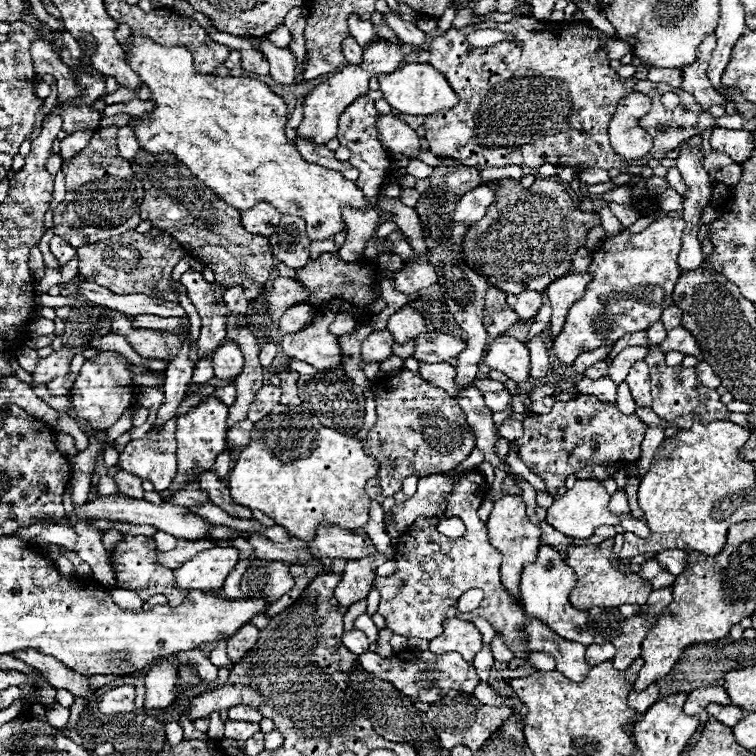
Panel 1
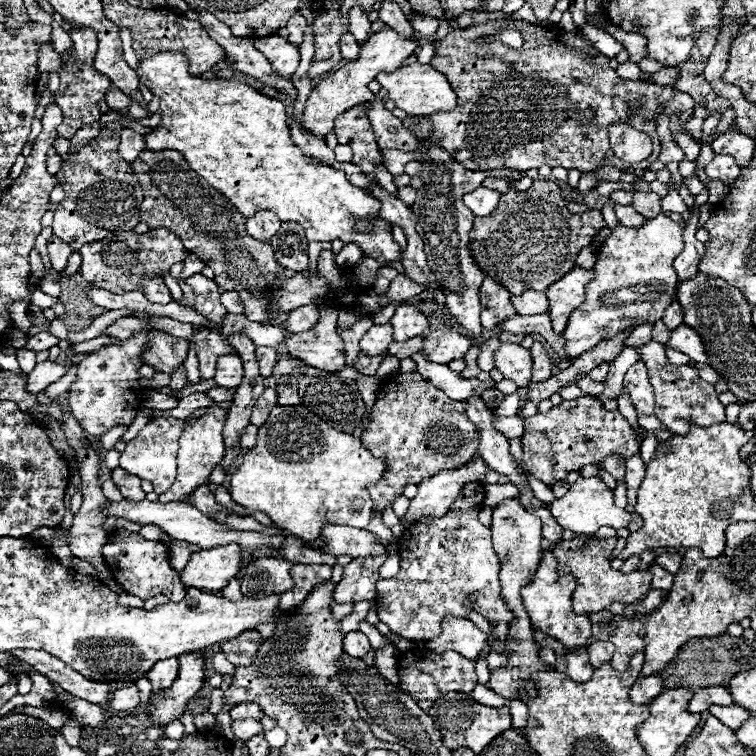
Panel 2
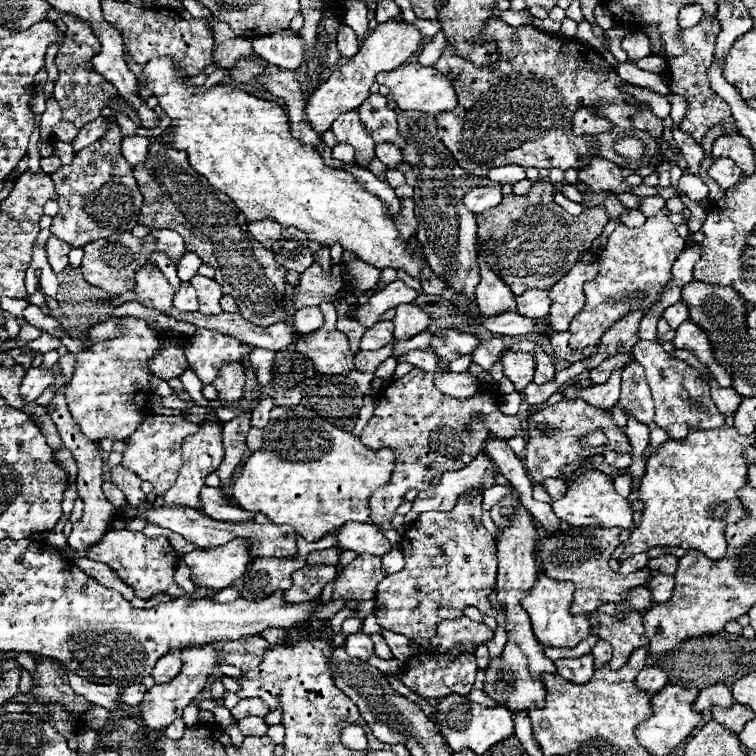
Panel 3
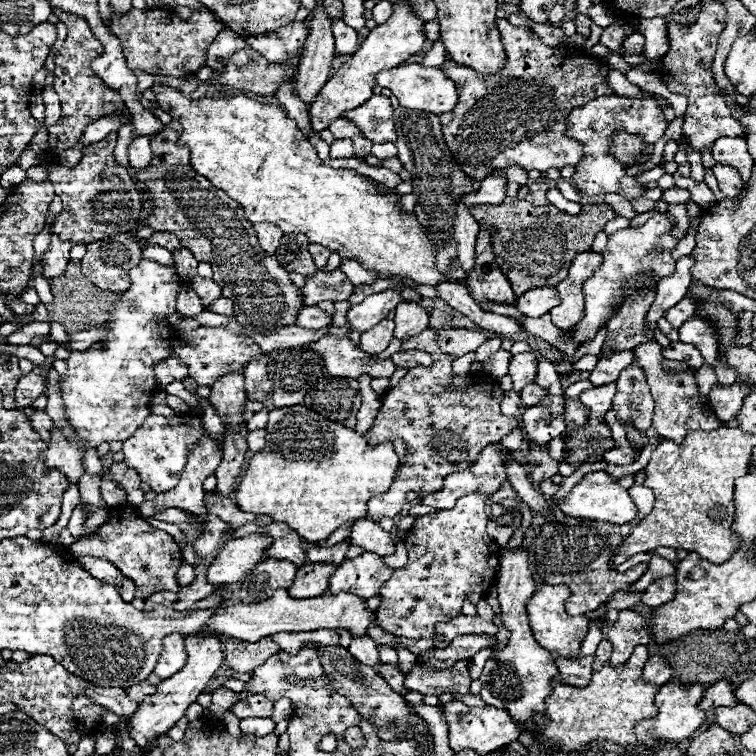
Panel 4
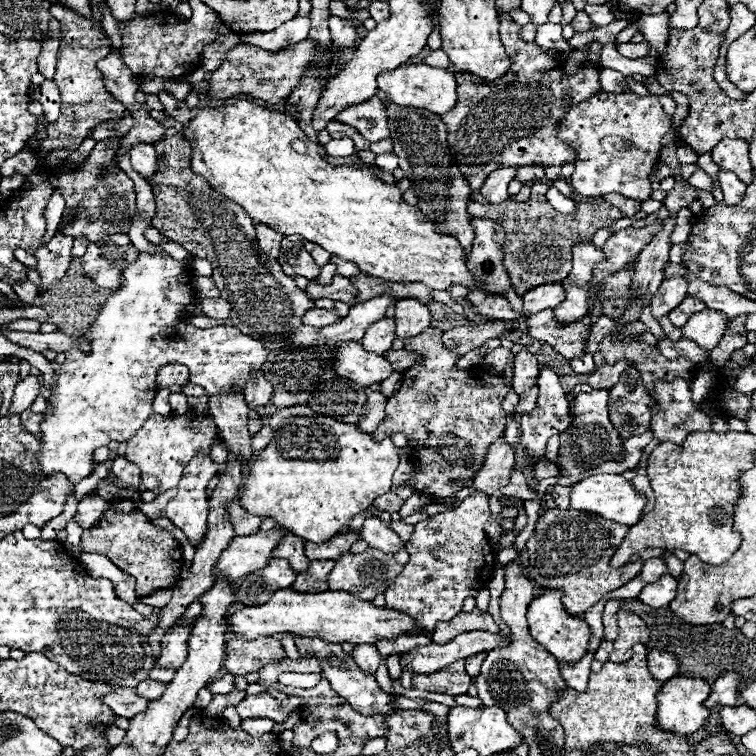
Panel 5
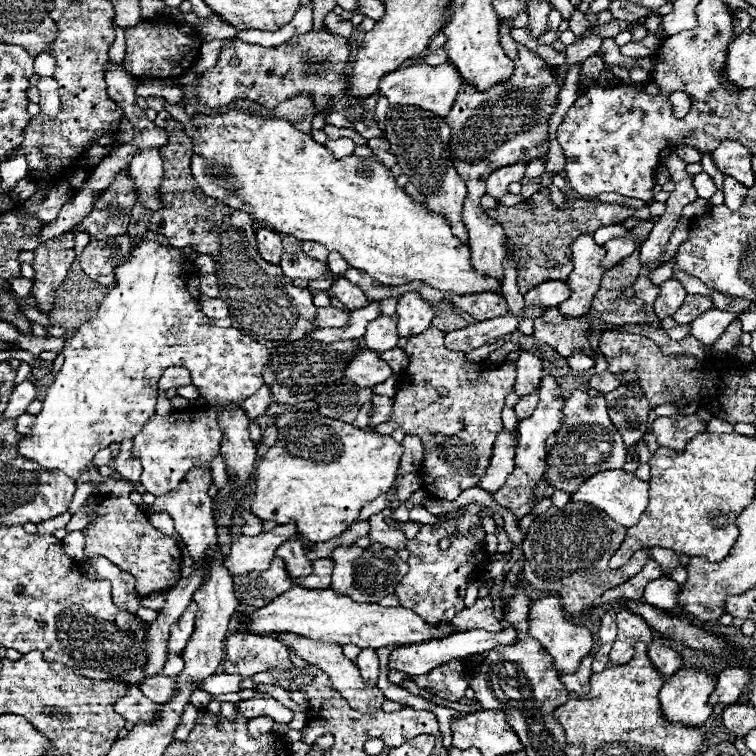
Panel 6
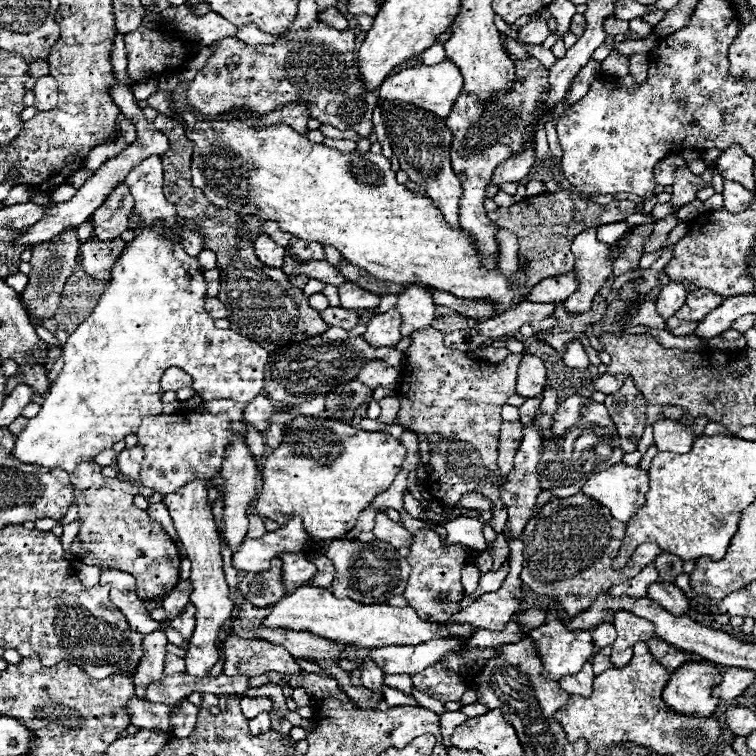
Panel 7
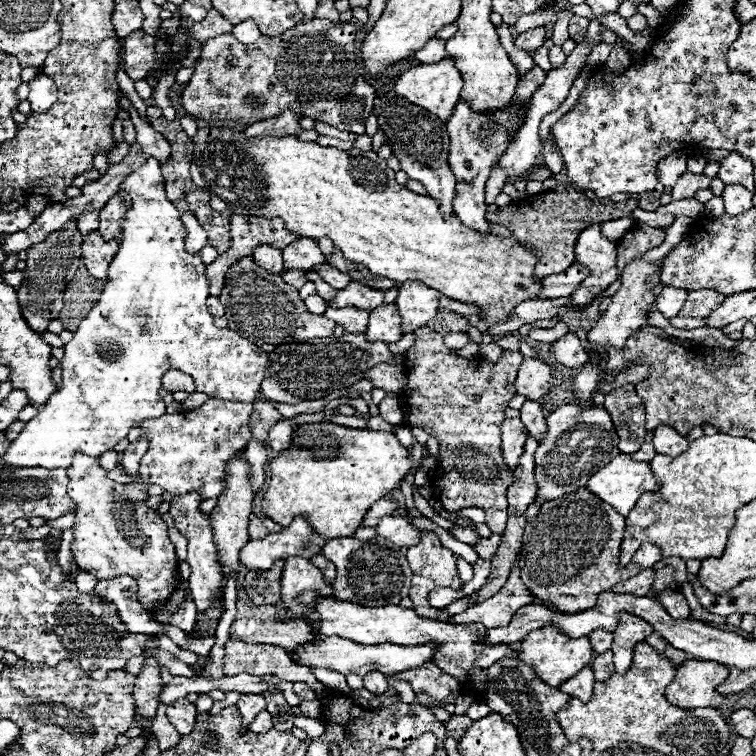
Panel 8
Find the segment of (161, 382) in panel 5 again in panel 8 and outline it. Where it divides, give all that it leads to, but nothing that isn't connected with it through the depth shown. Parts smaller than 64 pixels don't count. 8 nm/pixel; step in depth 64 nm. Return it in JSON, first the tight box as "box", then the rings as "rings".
{"box":[162,370,196,394],"rings":[[[170,370],[162,376],[162,388],[170,390],[170,392],[178,392],[178,390],[184,390],[188,394],[196,392],[196,386],[194,386],[194,380],[192,376],[180,372],[180,370]]]}

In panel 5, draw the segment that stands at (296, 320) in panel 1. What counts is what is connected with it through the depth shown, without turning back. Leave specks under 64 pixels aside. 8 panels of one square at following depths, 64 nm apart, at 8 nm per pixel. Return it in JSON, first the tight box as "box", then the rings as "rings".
{"box":[302,308,338,328],"rings":[[[310,308],[310,310],[302,316],[302,324],[304,324],[304,326],[312,326],[312,328],[322,328],[322,326],[336,324],[336,322],[338,322],[338,314],[336,314],[336,310]]]}

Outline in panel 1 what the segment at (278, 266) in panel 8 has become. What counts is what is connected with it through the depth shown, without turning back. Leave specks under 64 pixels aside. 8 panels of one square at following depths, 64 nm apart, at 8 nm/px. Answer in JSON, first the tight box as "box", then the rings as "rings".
{"box":[242,202,280,236],"rings":[[[258,202],[250,210],[242,212],[242,224],[252,234],[272,236],[278,222],[280,222],[280,212],[268,202]]]}

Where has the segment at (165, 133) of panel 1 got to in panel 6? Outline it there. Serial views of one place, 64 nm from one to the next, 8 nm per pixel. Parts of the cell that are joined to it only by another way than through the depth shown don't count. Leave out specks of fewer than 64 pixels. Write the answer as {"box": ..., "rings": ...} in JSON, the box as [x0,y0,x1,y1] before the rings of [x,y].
{"box":[164,100,500,292],"rings":[[[164,100],[164,106],[174,120],[186,126],[186,134],[192,138],[192,174],[208,196],[216,196],[228,206],[248,212],[254,220],[264,220],[264,224],[268,224],[278,234],[322,244],[328,252],[342,254],[342,258],[346,258],[352,268],[364,270],[374,280],[388,286],[402,286],[420,280],[440,292],[500,292],[498,280],[474,272],[470,264],[470,248],[452,236],[448,224],[444,224],[440,216],[428,212],[424,204],[414,202],[404,192],[404,188],[396,184],[392,172],[382,166],[376,156],[360,158],[350,154],[338,160],[330,150],[326,150],[326,146],[314,142],[312,136],[296,130],[284,118],[260,116],[258,112],[240,108],[232,108],[226,114],[214,116],[188,116],[186,110],[178,104]]]}

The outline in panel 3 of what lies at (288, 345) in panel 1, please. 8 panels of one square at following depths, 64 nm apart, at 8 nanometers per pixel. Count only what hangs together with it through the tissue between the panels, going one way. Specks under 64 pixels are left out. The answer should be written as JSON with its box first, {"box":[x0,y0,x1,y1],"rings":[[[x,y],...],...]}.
{"box":[292,302,354,374],"rings":[[[332,302],[320,304],[324,314],[324,326],[316,332],[300,336],[292,350],[312,360],[314,368],[322,374],[346,374],[354,370],[354,354],[348,348],[348,340],[336,330],[338,312]]]}

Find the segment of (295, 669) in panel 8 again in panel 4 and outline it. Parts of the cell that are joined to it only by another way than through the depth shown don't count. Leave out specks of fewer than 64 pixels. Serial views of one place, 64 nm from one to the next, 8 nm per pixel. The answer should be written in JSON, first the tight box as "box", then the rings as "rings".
{"box":[224,638,280,672],"rings":[[[270,638],[252,642],[252,644],[244,640],[230,640],[224,644],[224,658],[232,670],[252,672],[254,668],[264,664],[264,660],[272,656],[272,652],[278,652],[278,650],[280,650],[278,644],[274,644]]]}

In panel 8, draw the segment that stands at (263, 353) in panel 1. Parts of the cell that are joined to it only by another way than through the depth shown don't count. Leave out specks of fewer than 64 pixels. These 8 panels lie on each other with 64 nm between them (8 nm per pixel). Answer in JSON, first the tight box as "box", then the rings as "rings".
{"box":[250,400,282,444],"rings":[[[256,400],[254,410],[250,414],[250,430],[256,436],[256,440],[266,444],[268,428],[272,428],[272,424],[276,424],[280,418],[282,418],[282,414],[272,406],[272,402]]]}

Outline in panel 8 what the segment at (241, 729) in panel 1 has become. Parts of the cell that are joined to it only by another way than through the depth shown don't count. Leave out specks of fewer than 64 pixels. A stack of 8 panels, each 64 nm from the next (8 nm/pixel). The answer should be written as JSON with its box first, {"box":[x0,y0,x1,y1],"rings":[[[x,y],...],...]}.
{"box":[248,712,272,734],"rings":[[[260,712],[254,720],[252,720],[252,724],[248,726],[248,730],[252,730],[252,732],[256,732],[256,734],[264,734],[264,732],[268,732],[272,728],[272,714],[270,712]]]}

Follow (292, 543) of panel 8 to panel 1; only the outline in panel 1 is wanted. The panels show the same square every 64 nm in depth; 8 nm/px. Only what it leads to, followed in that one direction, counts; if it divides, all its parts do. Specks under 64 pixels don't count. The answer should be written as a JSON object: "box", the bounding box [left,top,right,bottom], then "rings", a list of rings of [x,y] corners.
{"box":[174,548,238,592],"rings":[[[210,548],[198,552],[192,560],[174,570],[174,582],[180,590],[214,592],[222,588],[226,576],[238,562],[236,548]]]}

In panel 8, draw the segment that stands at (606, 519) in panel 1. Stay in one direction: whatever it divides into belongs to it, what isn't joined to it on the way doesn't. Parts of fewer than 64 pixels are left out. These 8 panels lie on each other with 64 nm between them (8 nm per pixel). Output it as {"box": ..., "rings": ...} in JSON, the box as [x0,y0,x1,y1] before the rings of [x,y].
{"box":[586,454,656,518],"rings":[[[620,454],[600,472],[596,472],[588,480],[586,488],[626,518],[636,506],[638,498],[656,488],[656,480],[648,462],[634,462],[628,458],[628,454]]]}

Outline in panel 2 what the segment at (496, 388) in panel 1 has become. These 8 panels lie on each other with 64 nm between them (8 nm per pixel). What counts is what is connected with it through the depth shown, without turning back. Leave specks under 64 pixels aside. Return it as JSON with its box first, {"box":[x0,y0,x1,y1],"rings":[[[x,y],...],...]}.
{"box":[410,352,492,400],"rings":[[[416,352],[414,356],[410,356],[416,364],[418,364],[418,372],[430,380],[432,384],[436,384],[436,388],[444,390],[444,394],[452,400],[466,400],[472,392],[482,394],[486,388],[492,388],[490,384],[480,382],[478,378],[472,380],[464,380],[460,376],[460,372],[454,372],[448,368],[448,364],[432,364],[426,360],[424,354]]]}

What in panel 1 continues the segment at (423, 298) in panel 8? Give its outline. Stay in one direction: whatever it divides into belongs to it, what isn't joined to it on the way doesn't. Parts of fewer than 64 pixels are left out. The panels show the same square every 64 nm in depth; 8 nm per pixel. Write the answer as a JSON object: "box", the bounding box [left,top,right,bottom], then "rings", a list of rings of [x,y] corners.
{"box":[388,306,428,344],"rings":[[[408,306],[400,308],[396,314],[390,316],[390,320],[388,320],[388,330],[392,332],[392,336],[394,336],[394,340],[396,340],[398,344],[404,344],[404,342],[408,342],[408,340],[414,340],[414,338],[416,338],[418,334],[422,334],[422,332],[428,332],[428,330],[426,330],[426,322],[424,322],[424,318],[420,316],[420,312],[412,310],[412,308],[408,308]]]}

